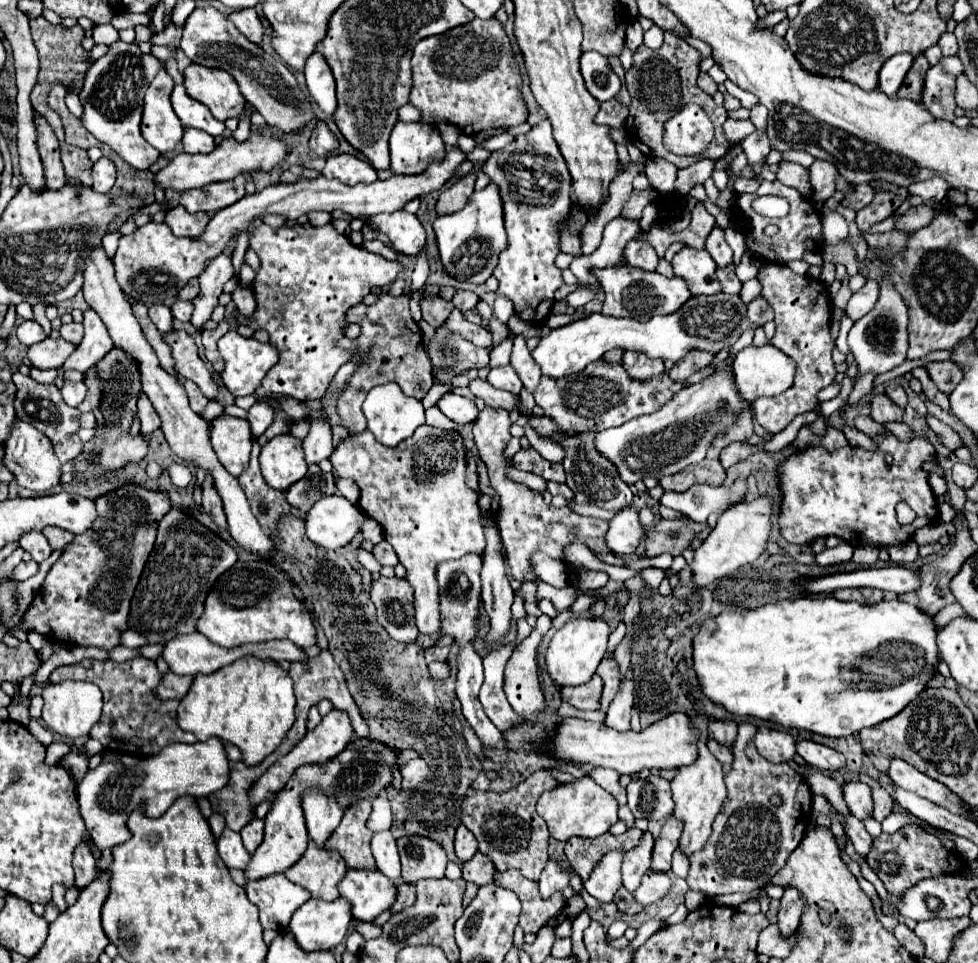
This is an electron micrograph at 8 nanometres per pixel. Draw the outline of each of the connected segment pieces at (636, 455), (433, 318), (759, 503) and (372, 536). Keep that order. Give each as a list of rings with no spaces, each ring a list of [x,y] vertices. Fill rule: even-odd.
[[[746,330],[731,347],[728,355],[730,357],[728,369],[716,369],[714,375],[708,377],[706,381],[680,389],[656,413],[642,415],[632,421],[626,421],[620,427],[594,433],[596,451],[614,463],[620,479],[626,485],[634,485],[636,481],[642,481],[646,477],[660,479],[664,475],[676,475],[686,465],[700,463],[708,451],[712,437],[716,437],[720,429],[728,429],[728,425],[736,421],[736,413],[740,411],[740,405],[750,407],[750,403],[738,395],[736,381],[731,371],[737,353],[753,345],[753,336],[753,330]]]
[[[422,297],[420,309],[422,309],[424,321],[428,321],[432,327],[438,327],[442,321],[448,319],[454,305],[446,299],[440,299],[440,297]]]
[[[758,497],[752,503],[740,503],[734,505],[732,509],[724,511],[718,517],[718,523],[710,537],[694,551],[694,561],[690,563],[690,573],[692,581],[696,587],[706,587],[712,581],[730,575],[732,571],[756,561],[764,549],[766,549],[766,539],[772,527],[772,507],[768,497]]]
[[[364,515],[362,535],[364,535],[368,541],[372,541],[372,543],[380,543],[380,541],[384,539],[380,525],[376,525],[376,521],[372,521],[372,519],[368,519],[368,515]]]

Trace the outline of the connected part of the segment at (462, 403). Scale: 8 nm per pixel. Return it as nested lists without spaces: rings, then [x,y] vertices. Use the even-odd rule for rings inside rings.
[[[446,393],[442,395],[442,399],[438,401],[438,407],[440,411],[454,423],[458,425],[466,425],[466,423],[472,423],[478,415],[478,409],[476,409],[476,403],[472,399],[466,399],[466,397],[460,397],[456,393]]]

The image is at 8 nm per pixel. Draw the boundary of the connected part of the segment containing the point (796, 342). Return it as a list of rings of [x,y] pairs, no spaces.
[[[772,263],[770,267],[762,269],[758,275],[762,283],[762,299],[774,309],[774,323],[776,333],[770,343],[792,357],[798,367],[794,375],[794,383],[790,389],[776,397],[762,397],[756,399],[752,405],[754,419],[770,433],[780,433],[786,425],[800,413],[814,411],[818,407],[816,393],[828,387],[836,375],[834,361],[832,361],[832,347],[834,339],[830,337],[830,311],[832,299],[828,287],[822,279],[812,279],[808,275],[792,273],[786,265]]]

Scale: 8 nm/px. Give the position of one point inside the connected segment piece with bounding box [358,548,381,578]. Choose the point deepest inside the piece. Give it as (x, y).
(366, 558)

